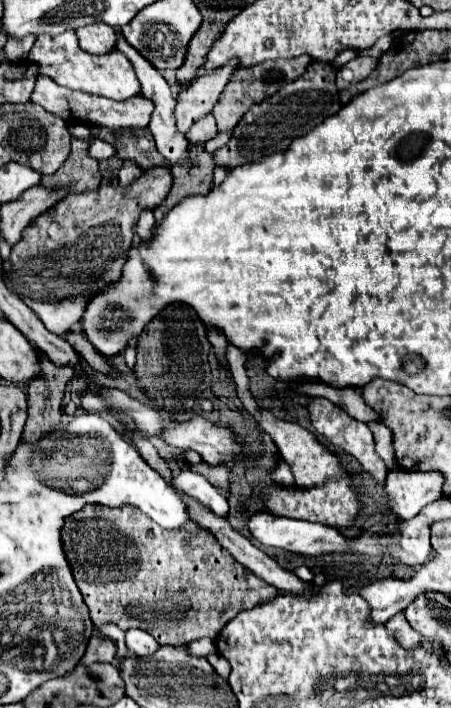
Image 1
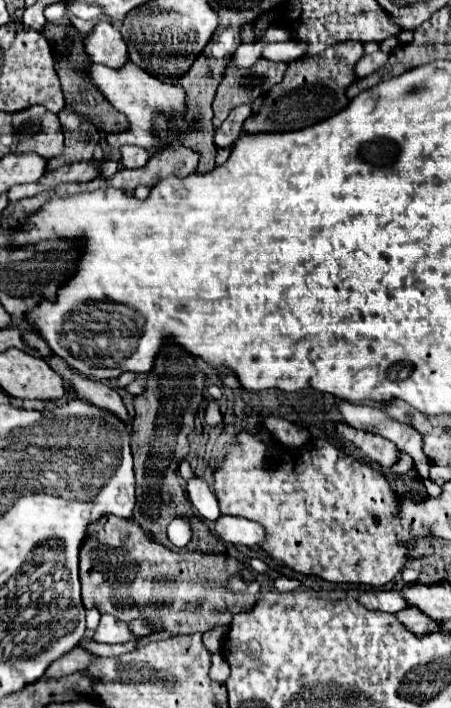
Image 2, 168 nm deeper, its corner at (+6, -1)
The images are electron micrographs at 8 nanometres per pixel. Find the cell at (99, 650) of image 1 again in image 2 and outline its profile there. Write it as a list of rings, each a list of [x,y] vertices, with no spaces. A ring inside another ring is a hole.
[[[75,647],[65,657],[55,661],[53,665],[49,665],[45,677],[65,677],[65,675],[71,675],[77,671],[85,671],[93,659],[95,659],[95,655],[91,655],[89,651],[85,651],[83,647]]]

